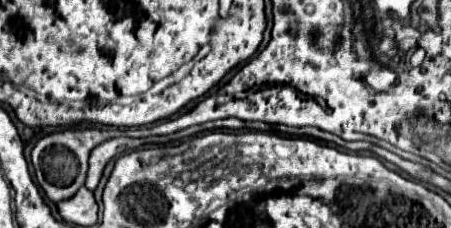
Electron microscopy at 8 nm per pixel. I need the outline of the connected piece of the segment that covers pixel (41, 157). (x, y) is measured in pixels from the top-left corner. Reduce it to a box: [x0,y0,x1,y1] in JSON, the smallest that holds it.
[31,128,123,202]

